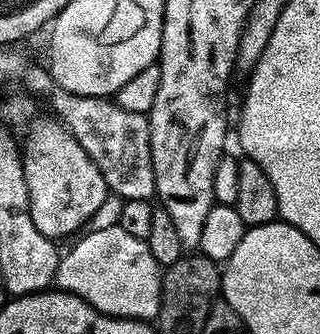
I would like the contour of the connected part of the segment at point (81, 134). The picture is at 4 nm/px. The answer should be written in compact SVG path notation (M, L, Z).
M25 65L20 75L23 91L32 96L42 94L50 98L54 105L53 115L66 127L66 130L80 144L88 156L100 169L100 174L104 176L107 189L117 197L128 199L151 199L156 193L155 172L152 169L151 142L150 142L150 122L146 114L130 112L124 110L113 99L80 96L79 94L68 92L67 89L60 88L54 83L49 71L45 67Z

